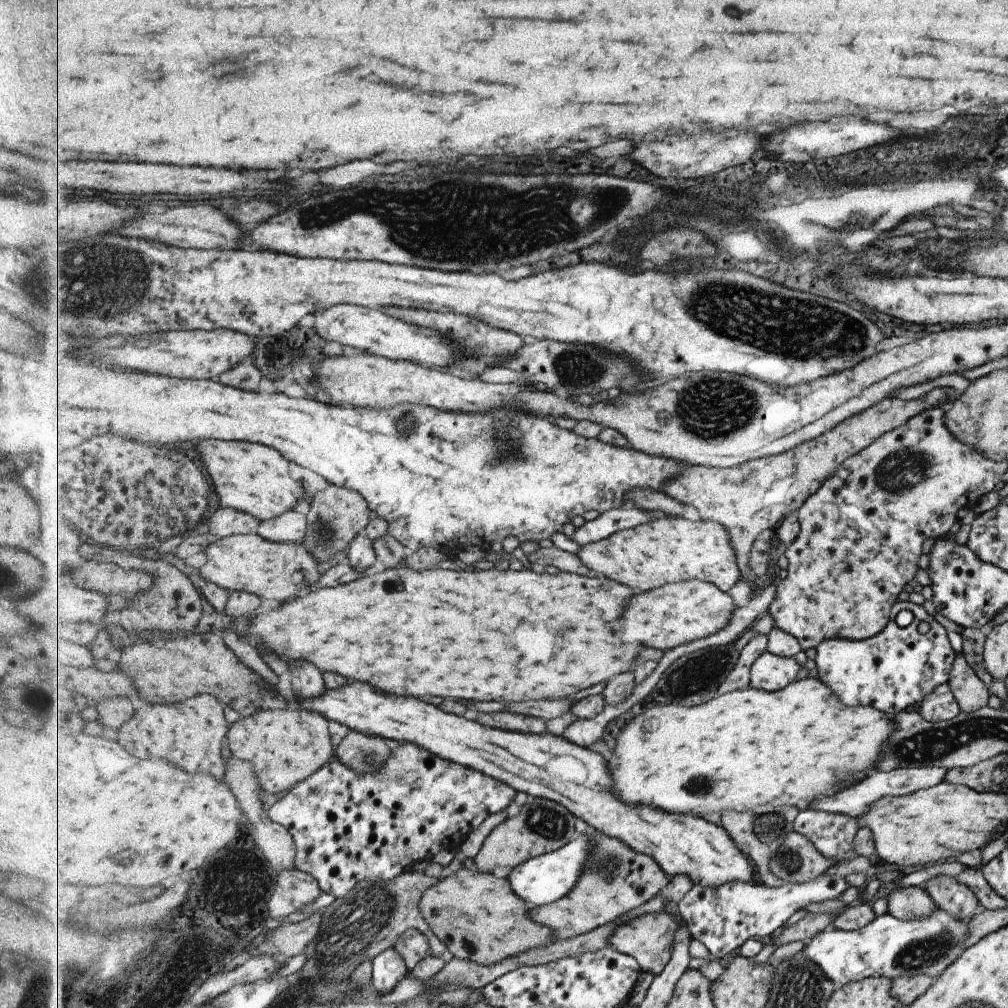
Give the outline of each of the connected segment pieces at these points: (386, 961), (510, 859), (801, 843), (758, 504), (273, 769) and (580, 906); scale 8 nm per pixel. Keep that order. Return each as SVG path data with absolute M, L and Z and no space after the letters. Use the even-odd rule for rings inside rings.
M396 947L386 950L374 961L373 985L380 990L380 994L392 992L404 978L408 978L411 964L404 960Z
M535 797L522 806L520 815L508 818L486 838L476 857L478 869L487 873L496 872L498 868L514 869L532 858L558 851L580 838L576 822L578 817L562 804L548 798Z
M793 831L770 864L770 869L779 879L787 883L808 883L825 874L836 862L818 852L810 838Z
M944 387L935 388L927 393L924 398L915 400L889 397L880 400L878 404L850 416L836 427L830 428L828 432L790 452L766 456L736 467L689 465L686 470L684 466L682 474L676 480L672 482L668 480L665 491L676 500L695 506L706 521L721 522L730 530L732 544L735 544L736 554L739 556L743 580L750 584L752 582L756 588L762 580L752 572L752 551L765 531L777 529L787 516L799 511L811 496L816 494L822 483L838 470L838 466L844 460L858 454L886 432L906 424L912 416L938 407L939 404L944 403L947 406ZM751 575L755 579L751 578Z
M304 708L261 710L240 718L231 727L228 744L233 756L254 762L262 789L271 794L282 794L314 776L324 768L336 752L330 732L330 718Z
M590 827L588 831L590 836L594 836L594 854L588 860L587 868L584 868L584 874L578 880L576 888L568 896L552 904L532 907L530 912L530 916L538 924L556 930L558 941L578 938L638 910L664 892L673 881L652 856L636 852L620 838L608 836L595 828Z

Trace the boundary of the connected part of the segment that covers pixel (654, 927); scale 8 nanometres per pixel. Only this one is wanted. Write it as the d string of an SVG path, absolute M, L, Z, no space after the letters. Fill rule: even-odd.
M668 911L644 914L644 916L636 918L636 920L630 920L630 922L622 924L616 930L616 934L612 936L610 947L637 958L640 964L644 966L644 970L657 977L671 963L673 956L669 952L676 946L676 934L678 934L678 930L682 926L684 926L684 922L680 922L678 916L674 916Z

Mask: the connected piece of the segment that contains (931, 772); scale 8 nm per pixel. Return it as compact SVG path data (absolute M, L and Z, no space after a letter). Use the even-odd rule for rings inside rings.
M924 765L914 768L894 769L888 772L876 771L863 781L855 783L851 787L845 788L834 794L834 796L824 796L820 800L815 800L814 803L809 804L809 807L817 811L836 813L857 818L866 814L868 808L872 808L872 804L884 796L901 797L912 794L920 789L930 788L936 786L938 783L944 781L947 770L944 768L936 768L932 765Z

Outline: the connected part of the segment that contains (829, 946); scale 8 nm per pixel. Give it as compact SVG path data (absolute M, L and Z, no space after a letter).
M938 908L932 916L921 920L900 921L886 914L877 917L870 925L860 928L858 931L844 931L829 927L816 934L810 943L805 942L806 946L802 952L812 963L816 964L817 968L822 970L828 981L842 987L869 977L885 977L889 980L896 980L904 975L929 975L936 978L970 947L965 942L967 922L956 921L946 911Z

